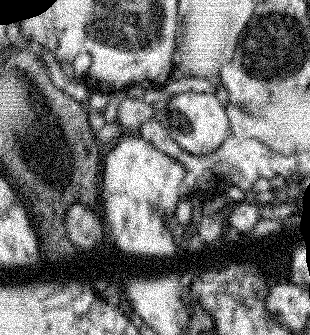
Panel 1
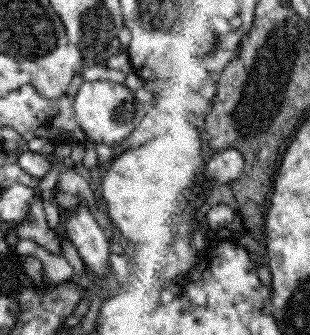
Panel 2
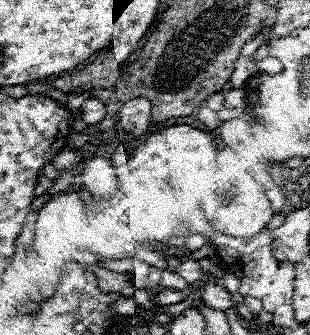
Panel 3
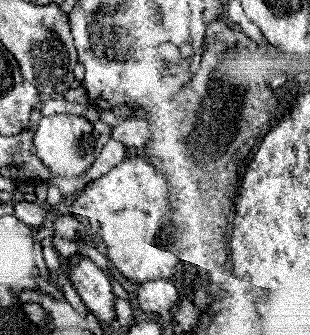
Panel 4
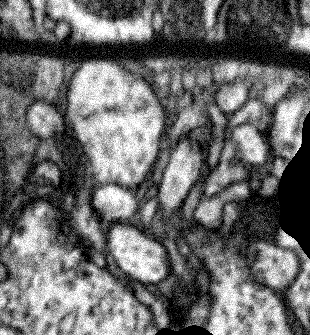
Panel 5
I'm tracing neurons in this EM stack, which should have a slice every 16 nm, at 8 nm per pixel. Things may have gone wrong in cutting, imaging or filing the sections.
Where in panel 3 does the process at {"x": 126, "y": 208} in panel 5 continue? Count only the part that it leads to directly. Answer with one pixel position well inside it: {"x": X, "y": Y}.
{"x": 97, "y": 175}

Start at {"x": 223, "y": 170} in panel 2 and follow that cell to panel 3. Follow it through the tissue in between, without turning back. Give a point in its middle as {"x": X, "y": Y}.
{"x": 133, "y": 116}

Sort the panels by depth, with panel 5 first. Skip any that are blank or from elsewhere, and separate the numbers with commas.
5, 2, 4, 3, 1

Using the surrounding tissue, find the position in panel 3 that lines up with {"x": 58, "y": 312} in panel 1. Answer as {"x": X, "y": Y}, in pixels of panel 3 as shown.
{"x": 19, "y": 137}

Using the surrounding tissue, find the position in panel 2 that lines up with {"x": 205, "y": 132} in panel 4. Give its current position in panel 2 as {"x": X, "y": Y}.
{"x": 249, "y": 107}

